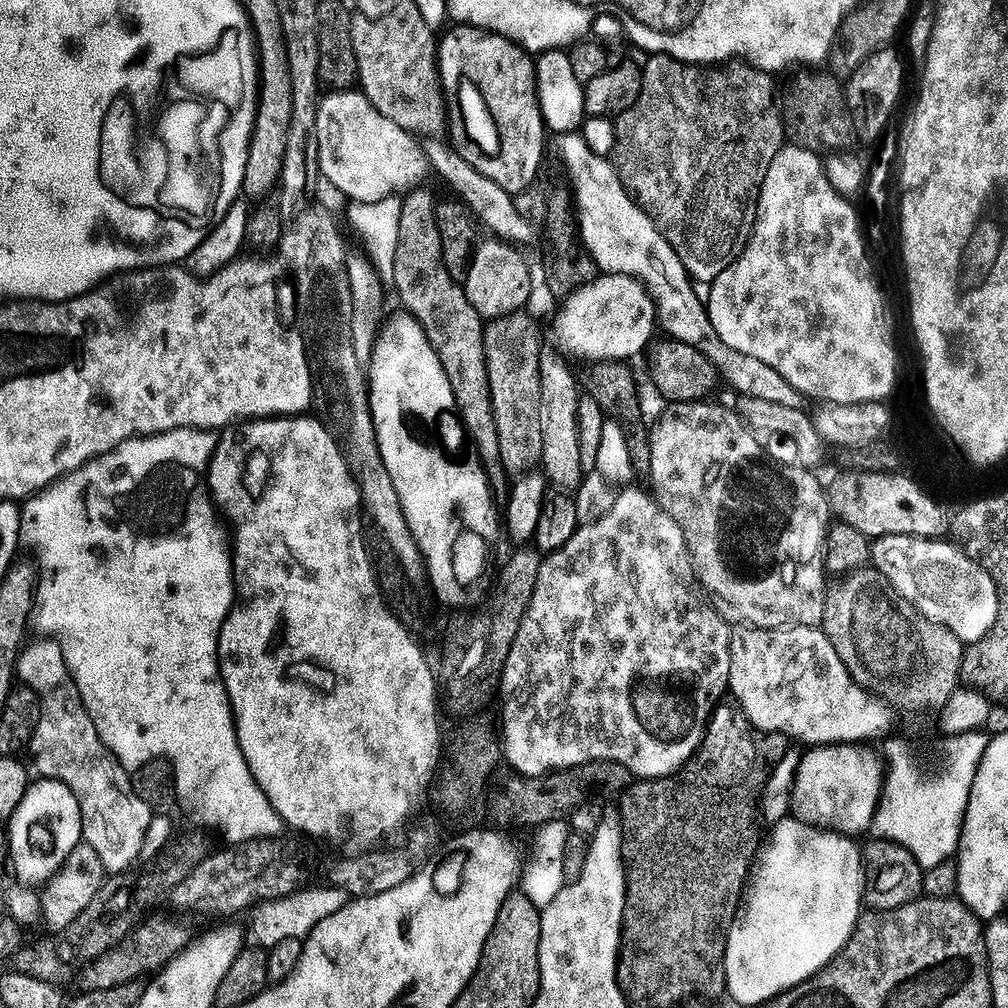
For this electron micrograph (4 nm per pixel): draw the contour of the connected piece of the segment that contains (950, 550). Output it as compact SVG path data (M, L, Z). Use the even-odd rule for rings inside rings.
M891 537L888 544L897 550L892 562L897 568L897 581L910 590L906 598L928 606L928 616L936 622L950 624L962 638L966 638L966 646L972 645L978 638L982 640L984 634L996 624L998 596L992 576L996 576L998 570L992 570L992 574L986 572L980 568L980 562L950 540Z

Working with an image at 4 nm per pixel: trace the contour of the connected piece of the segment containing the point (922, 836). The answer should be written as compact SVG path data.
M975 733L947 736L943 739L946 750L937 756L932 774L925 775L918 768L911 741L904 736L892 738L880 744L887 762L885 786L870 834L877 841L908 849L924 871L934 872L951 861L963 843L964 819L986 750Z

